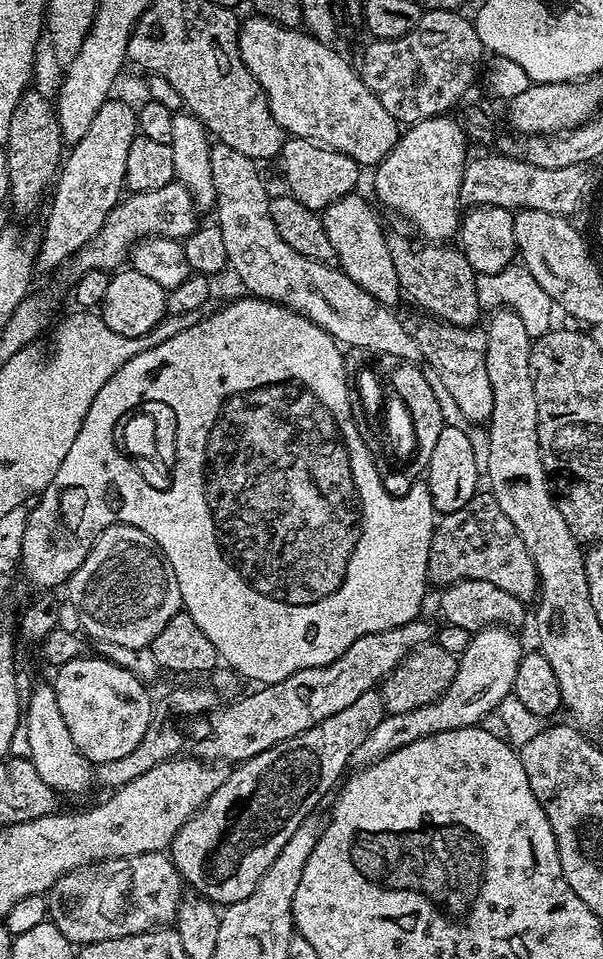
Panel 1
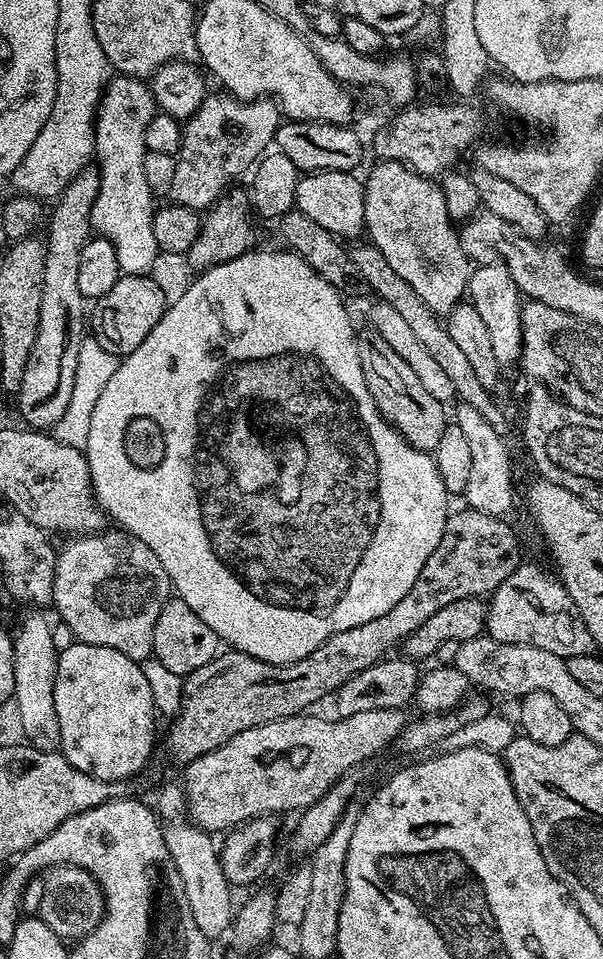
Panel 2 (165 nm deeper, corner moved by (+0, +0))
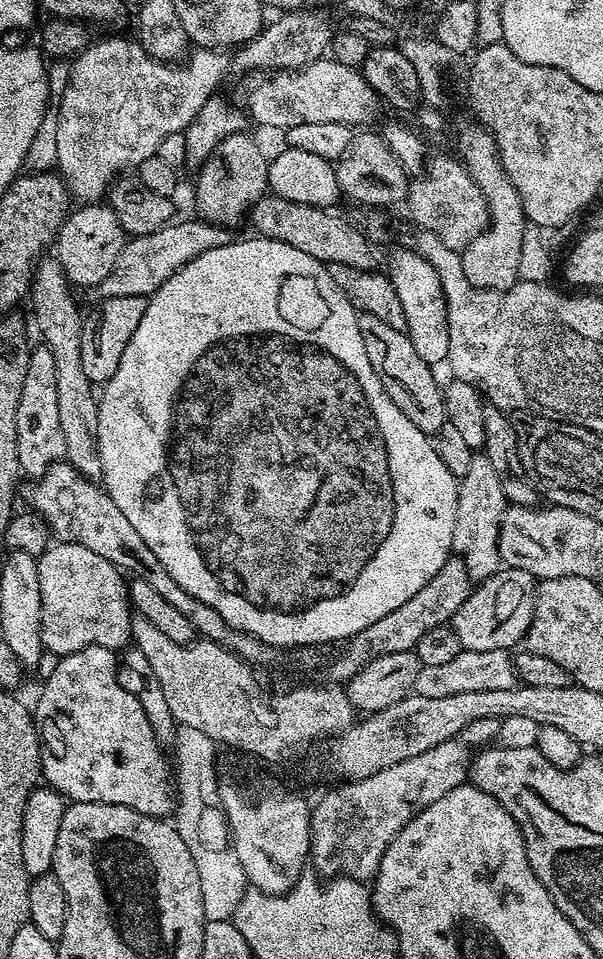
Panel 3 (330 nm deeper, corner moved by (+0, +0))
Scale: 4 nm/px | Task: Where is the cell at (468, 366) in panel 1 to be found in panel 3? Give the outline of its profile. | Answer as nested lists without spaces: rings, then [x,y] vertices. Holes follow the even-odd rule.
[[[483,454],[473,455],[470,470],[466,470],[466,474],[458,480],[458,502],[452,539],[453,553],[466,566],[468,576],[473,582],[490,578],[502,567],[496,546],[500,533],[500,519],[505,507],[502,485],[494,475],[494,466],[490,466],[490,462]]]

